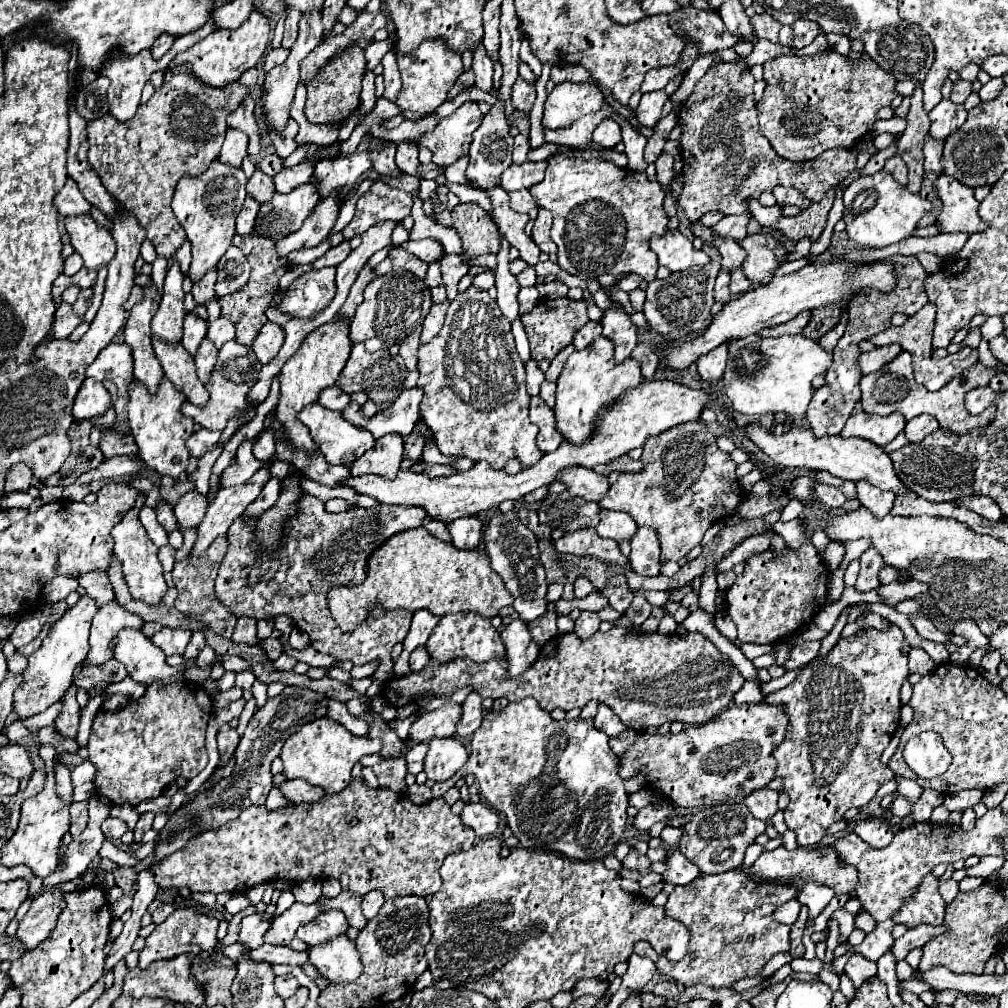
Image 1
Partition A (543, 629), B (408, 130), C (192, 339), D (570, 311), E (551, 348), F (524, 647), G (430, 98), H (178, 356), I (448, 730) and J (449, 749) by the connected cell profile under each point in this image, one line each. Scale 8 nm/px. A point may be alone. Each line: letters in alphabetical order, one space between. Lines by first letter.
A
B
C
D E
F
G
H
I
J

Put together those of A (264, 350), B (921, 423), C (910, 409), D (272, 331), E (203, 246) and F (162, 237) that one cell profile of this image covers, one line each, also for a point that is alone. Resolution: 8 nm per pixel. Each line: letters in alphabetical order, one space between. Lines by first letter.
A D
B
C
E
F

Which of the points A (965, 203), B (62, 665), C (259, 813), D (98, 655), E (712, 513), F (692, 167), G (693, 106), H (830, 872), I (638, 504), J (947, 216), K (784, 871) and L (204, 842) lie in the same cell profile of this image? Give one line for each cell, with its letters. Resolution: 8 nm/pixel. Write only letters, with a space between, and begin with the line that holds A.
A J
B
C L
D
E I
F G
H K

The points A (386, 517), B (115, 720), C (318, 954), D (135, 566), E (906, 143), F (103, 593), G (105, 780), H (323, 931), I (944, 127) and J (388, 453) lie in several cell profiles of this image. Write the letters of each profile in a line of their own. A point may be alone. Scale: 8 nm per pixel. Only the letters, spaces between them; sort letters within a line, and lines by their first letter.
A
B G
C
D
E
F
H
I
J

